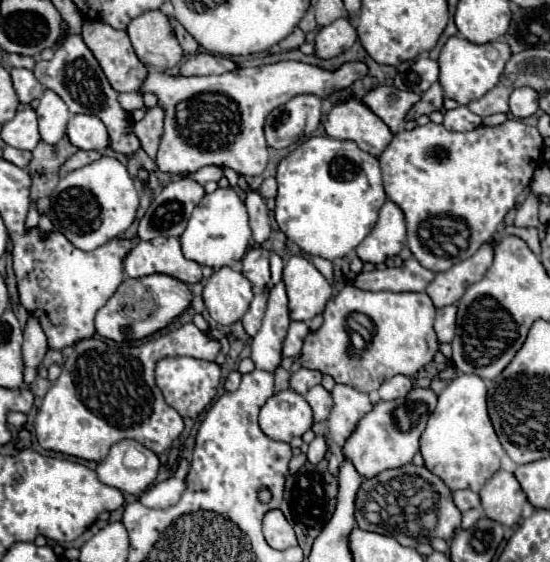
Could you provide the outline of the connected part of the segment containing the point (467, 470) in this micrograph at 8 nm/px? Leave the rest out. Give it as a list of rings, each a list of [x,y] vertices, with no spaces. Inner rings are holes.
[[[459,374],[439,394],[437,408],[429,416],[427,428],[421,436],[421,454],[425,458],[425,466],[451,490],[471,488],[473,492],[479,492],[499,470],[505,450],[487,414],[487,386],[477,374]]]

